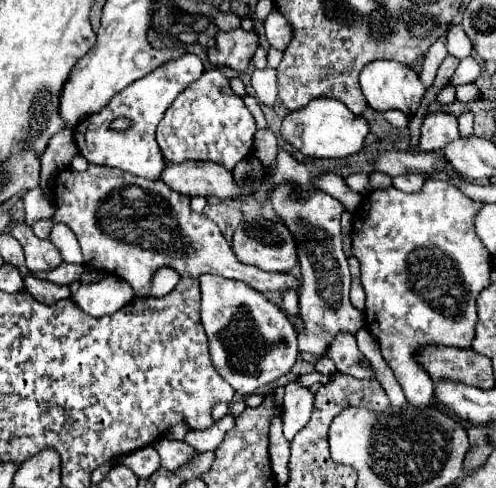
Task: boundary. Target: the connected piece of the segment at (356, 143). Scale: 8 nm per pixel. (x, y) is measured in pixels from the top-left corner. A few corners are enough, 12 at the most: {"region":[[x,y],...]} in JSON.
{"region":[[338,99],[290,111],[280,135],[316,159],[348,159],[368,135]]}

